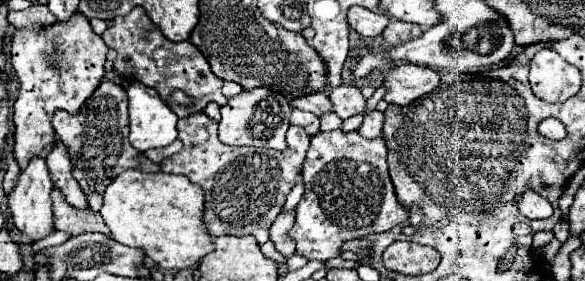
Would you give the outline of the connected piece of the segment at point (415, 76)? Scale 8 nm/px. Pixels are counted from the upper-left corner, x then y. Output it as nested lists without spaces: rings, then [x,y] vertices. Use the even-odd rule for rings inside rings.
[[[401,64],[385,74],[383,84],[387,86],[385,100],[389,104],[405,106],[415,98],[433,92],[439,86],[439,74],[427,66]]]

